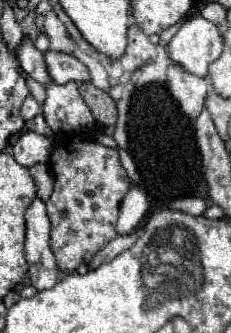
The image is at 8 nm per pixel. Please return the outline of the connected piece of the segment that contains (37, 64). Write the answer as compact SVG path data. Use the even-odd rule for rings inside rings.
M24 36L20 46L18 46L18 60L20 60L20 66L22 70L36 82L40 84L48 84L50 82L50 76L46 72L46 64L44 64L44 54L34 46L34 42Z

